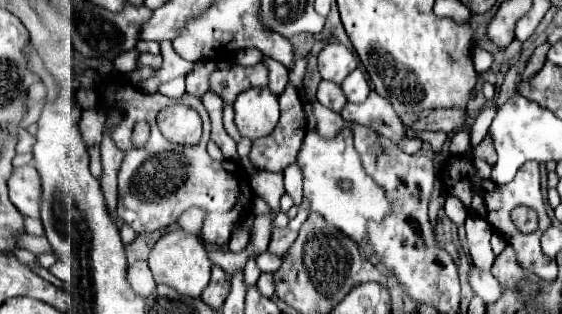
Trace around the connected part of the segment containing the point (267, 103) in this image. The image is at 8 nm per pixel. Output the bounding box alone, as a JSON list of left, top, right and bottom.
[235,87,279,139]

